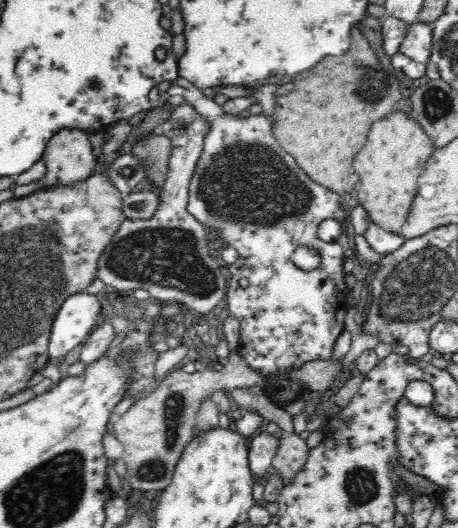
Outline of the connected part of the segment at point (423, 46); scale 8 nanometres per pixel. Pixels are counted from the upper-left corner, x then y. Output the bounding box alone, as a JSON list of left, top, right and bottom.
[400,23,432,63]

